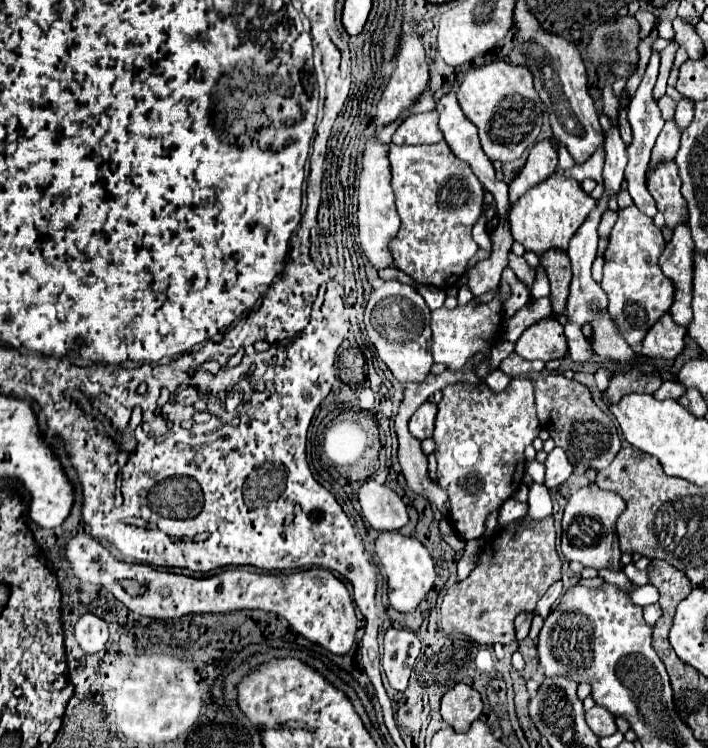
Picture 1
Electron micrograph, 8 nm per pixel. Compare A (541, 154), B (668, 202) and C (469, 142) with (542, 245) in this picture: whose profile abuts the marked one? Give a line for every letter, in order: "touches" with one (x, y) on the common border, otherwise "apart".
A: touches (534, 185)
B: apart
C: touches (508, 212)

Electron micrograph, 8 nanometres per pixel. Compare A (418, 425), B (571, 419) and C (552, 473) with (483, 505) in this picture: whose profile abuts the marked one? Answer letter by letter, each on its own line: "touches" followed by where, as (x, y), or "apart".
A: touches (434, 421)
B: touches (535, 405)
C: apart

